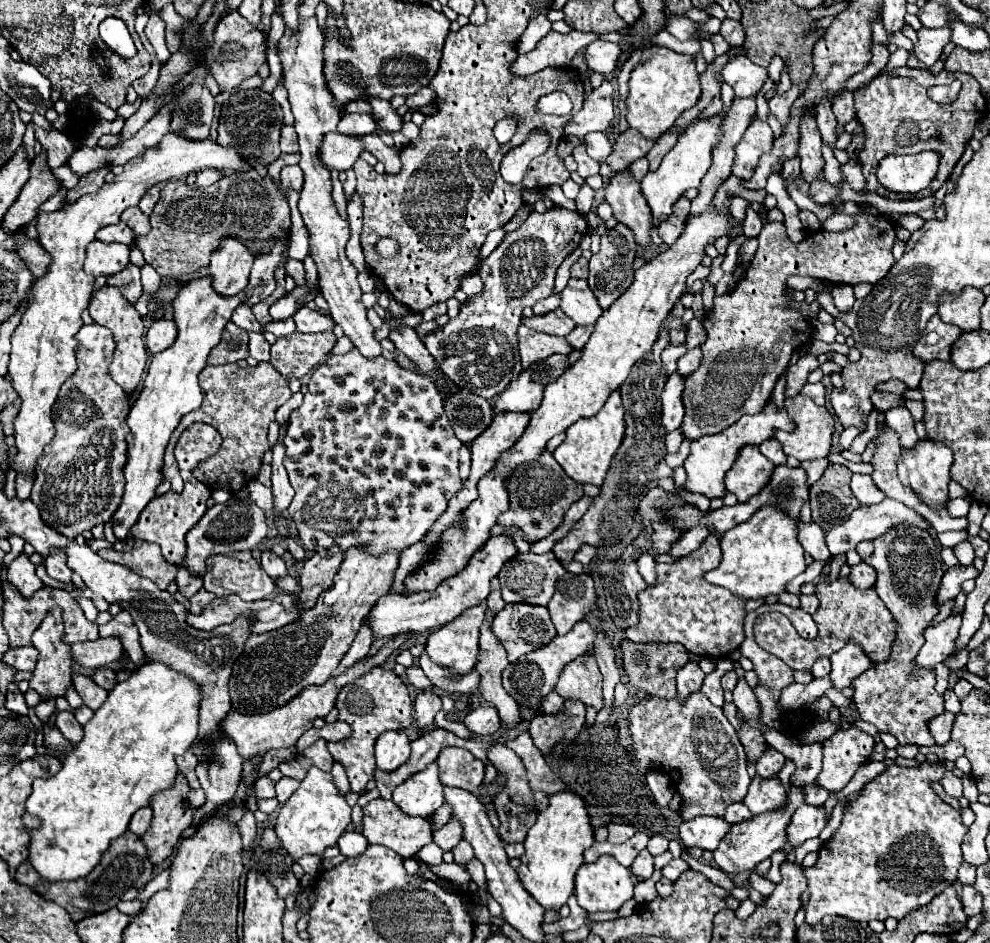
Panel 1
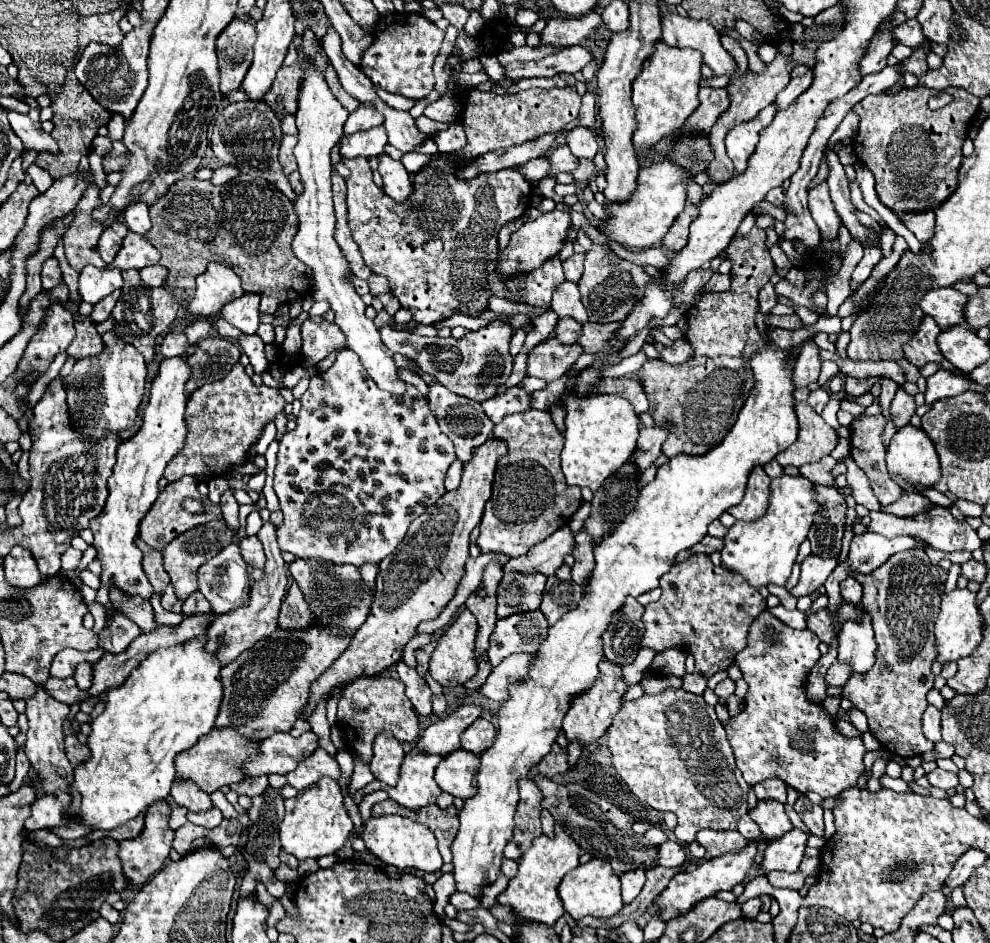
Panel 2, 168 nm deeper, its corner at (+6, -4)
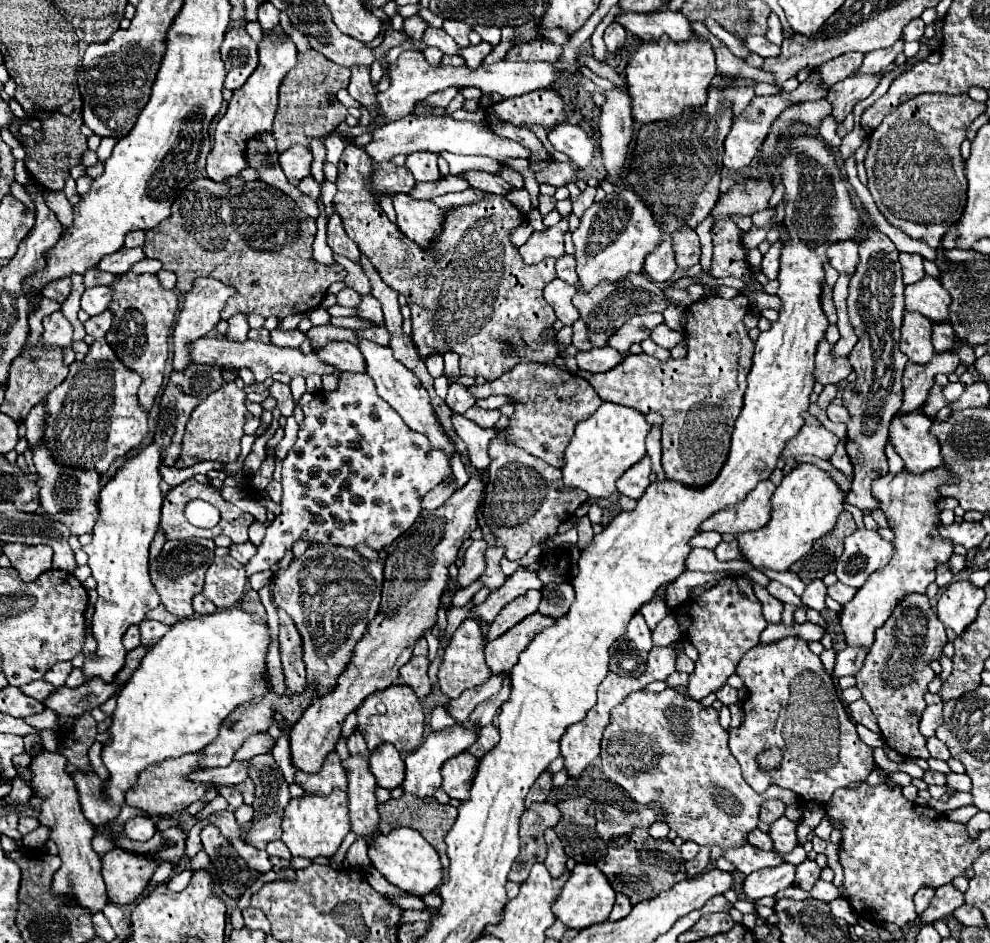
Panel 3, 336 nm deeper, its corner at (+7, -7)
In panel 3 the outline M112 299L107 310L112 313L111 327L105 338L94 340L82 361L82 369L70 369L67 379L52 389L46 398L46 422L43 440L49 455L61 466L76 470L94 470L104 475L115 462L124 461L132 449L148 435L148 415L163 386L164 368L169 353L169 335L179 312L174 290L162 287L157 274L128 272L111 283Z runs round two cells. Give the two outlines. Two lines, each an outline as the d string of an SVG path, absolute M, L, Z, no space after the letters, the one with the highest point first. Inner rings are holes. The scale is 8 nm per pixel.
M128 272L111 283L112 299L107 310L112 313L111 327L105 341L114 351L116 358L127 369L135 371L141 378L138 401L141 410L150 412L154 399L163 386L164 368L169 353L169 335L179 312L179 301L174 290L162 287L157 274Z
M105 338L94 340L82 361L82 369L70 369L67 379L59 387L52 389L46 398L44 413L46 422L43 428L43 440L49 449L49 455L61 466L76 470L94 470L104 475L115 462L124 461L132 449L144 441L148 435L148 415L141 410L138 401L138 389L141 378L116 358Z

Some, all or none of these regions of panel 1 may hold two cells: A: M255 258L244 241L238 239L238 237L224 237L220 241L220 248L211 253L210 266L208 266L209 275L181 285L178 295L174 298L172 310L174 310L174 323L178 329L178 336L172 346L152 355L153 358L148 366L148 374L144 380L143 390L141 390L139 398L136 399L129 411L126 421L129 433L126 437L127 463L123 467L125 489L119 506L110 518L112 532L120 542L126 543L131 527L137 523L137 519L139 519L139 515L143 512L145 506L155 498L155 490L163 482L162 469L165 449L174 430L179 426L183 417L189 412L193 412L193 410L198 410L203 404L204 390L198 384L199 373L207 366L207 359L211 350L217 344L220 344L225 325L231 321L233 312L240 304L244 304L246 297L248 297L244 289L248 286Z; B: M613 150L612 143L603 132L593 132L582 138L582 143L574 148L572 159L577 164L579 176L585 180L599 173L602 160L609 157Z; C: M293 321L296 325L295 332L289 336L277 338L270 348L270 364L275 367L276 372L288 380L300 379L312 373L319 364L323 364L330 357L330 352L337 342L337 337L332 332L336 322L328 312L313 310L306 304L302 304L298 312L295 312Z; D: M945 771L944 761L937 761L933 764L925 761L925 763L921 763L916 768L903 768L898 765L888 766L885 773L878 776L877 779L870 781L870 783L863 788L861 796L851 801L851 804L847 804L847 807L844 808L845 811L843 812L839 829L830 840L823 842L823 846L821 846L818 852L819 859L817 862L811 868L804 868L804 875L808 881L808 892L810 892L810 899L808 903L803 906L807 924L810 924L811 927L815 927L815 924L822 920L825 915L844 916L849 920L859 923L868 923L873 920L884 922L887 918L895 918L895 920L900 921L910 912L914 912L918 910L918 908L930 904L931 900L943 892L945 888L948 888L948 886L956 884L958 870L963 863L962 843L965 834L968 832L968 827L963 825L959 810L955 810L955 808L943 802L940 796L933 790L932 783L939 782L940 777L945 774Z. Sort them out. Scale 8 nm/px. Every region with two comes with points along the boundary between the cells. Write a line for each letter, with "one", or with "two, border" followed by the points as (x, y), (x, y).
A: two, border (209, 274), (211, 286), (221, 295), (234, 295), (243, 291)
B: two, border (582, 142), (586, 152), (599, 163)
C: two, border (296, 328), (298, 331), (303, 332), (331, 331)
D: one

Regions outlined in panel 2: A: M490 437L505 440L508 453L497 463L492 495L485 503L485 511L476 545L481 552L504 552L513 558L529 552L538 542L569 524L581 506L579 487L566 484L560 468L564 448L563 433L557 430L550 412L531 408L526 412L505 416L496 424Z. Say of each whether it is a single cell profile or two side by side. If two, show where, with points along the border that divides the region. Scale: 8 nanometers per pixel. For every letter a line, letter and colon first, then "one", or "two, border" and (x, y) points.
A: one

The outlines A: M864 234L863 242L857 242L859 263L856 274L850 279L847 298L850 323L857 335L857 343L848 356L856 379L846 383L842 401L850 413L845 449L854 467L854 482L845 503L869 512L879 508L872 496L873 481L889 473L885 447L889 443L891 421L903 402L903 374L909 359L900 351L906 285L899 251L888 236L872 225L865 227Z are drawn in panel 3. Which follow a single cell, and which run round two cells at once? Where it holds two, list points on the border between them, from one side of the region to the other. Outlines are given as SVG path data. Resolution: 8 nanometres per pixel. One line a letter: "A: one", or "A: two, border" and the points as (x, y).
A: one

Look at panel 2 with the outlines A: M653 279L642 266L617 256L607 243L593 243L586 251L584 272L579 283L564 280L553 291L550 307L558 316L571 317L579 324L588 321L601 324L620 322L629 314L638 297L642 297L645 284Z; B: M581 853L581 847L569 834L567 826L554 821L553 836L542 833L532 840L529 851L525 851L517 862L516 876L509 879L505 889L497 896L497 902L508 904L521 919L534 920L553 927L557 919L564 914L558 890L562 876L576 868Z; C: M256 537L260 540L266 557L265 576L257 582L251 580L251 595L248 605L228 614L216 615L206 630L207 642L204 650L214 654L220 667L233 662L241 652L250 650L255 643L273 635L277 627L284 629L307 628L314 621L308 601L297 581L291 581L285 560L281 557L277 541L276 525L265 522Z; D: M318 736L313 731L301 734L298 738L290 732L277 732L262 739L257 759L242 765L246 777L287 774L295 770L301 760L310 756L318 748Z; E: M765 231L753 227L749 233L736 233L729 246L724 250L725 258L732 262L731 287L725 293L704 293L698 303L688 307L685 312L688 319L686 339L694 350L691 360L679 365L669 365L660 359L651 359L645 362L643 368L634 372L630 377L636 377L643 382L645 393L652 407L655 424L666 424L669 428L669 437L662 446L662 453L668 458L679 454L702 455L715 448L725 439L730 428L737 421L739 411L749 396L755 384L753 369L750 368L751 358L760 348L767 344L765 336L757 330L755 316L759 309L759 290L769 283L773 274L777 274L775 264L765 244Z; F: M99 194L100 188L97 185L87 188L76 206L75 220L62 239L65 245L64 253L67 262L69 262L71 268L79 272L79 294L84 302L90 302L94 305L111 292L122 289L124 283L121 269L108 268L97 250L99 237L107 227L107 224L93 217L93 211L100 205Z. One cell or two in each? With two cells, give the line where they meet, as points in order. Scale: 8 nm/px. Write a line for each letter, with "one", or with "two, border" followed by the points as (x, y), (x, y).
A: two, border (578, 283), (581, 301), (589, 315), (589, 320)
B: one
C: two, border (291, 581), (287, 585), (285, 595), (280, 603), (277, 616), (278, 626)
D: one
E: one
F: two, border (106, 266), (98, 267), (89, 263), (78, 271)

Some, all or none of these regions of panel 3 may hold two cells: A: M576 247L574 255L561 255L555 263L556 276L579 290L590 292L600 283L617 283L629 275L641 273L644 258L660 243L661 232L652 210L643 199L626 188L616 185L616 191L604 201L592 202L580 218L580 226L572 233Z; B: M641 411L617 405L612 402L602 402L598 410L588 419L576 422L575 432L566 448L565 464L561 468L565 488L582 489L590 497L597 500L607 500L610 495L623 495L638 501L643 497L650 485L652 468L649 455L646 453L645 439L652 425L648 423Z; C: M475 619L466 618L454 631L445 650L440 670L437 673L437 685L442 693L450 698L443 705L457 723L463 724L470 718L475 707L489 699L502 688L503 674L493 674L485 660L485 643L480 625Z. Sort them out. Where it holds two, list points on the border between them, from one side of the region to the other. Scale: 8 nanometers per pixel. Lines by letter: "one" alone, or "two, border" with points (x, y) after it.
A: two, border (574, 255), (576, 262), (575, 271), (578, 277), (577, 285)
B: two, border (646, 455), (631, 466), (616, 481), (617, 491)
C: two, border (492, 673), (481, 684), (464, 690), (456, 698), (450, 698)

